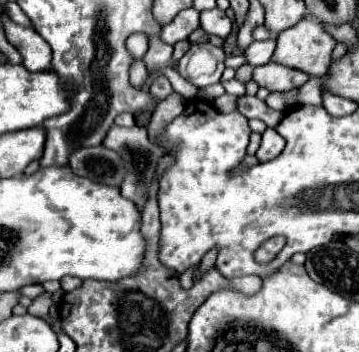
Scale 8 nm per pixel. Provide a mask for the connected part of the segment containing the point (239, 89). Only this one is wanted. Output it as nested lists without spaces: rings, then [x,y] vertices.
[[[236,78],[230,81],[222,82],[222,85],[225,88],[226,93],[228,94],[240,97],[246,93],[245,84],[238,81]]]

